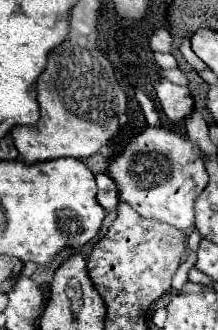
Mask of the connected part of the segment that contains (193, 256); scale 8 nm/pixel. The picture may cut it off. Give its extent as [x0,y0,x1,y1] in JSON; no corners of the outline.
[173,251,197,289]

